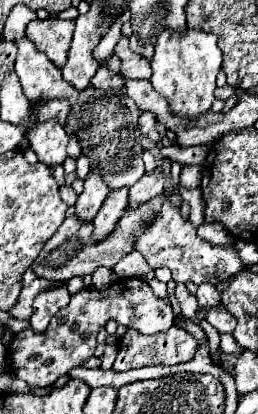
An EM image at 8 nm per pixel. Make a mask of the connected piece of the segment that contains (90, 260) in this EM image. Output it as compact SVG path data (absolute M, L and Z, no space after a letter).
M159 194L159 196L155 196L155 200L147 200L147 204L141 204L135 210L133 208L125 210L123 216L119 218L119 224L111 232L111 236L107 236L107 240L99 240L99 242L91 240L93 222L83 224L83 220L79 220L79 216L73 214L73 216L65 218L65 222L59 226L55 236L45 244L45 248L41 250L41 254L37 256L37 260L33 262L31 268L35 270L37 276L41 276L45 280L59 280L59 282L67 282L73 276L93 274L99 266L113 268L123 256L127 256L129 252L135 250L135 236L139 236L139 232L143 232L143 224L147 224L147 220L151 220L151 216L159 214L159 208L163 206L163 202L165 202L163 194Z

